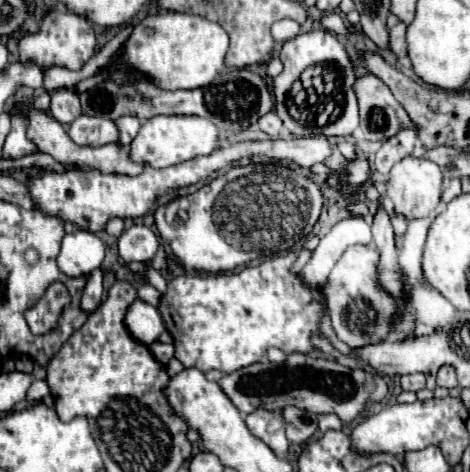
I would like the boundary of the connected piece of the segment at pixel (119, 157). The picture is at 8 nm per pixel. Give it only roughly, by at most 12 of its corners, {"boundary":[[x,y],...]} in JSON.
{"boundary":[[36,108],[30,140],[64,166],[138,176],[120,144],[78,146],[62,124]]}

